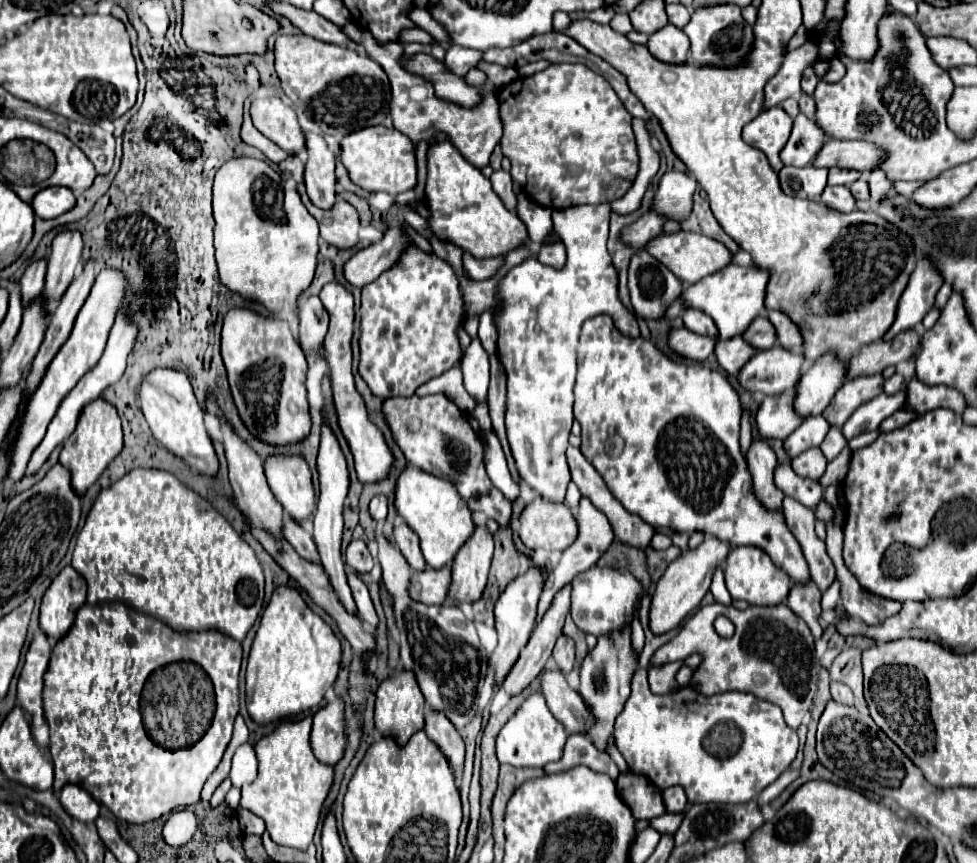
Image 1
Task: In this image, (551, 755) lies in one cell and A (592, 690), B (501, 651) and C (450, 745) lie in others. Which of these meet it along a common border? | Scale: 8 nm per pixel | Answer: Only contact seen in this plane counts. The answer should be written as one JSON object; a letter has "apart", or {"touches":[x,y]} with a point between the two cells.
{"A":"apart","B":"apart","C":"apart"}

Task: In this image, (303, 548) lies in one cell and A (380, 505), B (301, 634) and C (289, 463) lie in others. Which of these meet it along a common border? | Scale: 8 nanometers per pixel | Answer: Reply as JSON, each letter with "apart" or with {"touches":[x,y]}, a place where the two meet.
{"A":"apart","B":"apart","C":{"touches":[293,519]}}

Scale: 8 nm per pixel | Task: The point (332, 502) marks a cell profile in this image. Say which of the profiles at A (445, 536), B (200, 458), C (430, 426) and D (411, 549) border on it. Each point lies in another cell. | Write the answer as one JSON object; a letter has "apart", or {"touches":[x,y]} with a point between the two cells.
{"A":"apart","B":"apart","C":"apart","D":"apart"}

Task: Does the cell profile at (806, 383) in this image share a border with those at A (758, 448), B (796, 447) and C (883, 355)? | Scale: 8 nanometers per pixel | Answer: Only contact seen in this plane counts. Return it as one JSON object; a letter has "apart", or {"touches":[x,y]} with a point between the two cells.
{"A":"apart","B":{"touches":[812,415]},"C":{"touches":[845,370]}}

